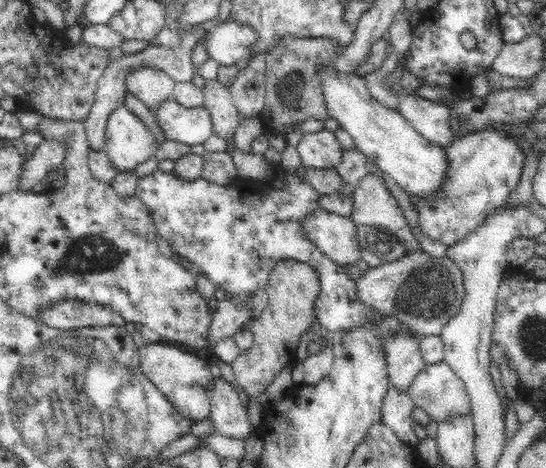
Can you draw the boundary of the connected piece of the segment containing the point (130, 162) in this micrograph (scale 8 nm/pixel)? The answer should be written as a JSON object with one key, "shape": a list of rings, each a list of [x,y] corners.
{"shape":[[[123,104],[109,115],[104,139],[103,151],[117,172],[134,170],[158,150],[153,131]]]}

